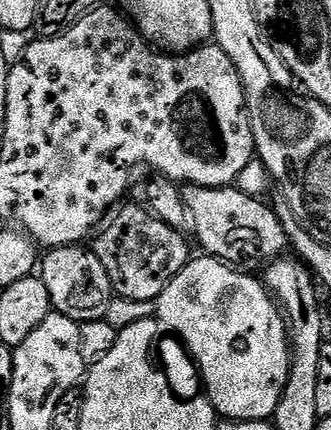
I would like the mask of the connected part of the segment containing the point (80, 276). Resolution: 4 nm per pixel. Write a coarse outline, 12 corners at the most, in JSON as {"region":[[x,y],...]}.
{"region":[[85,245],[46,250],[39,278],[53,311],[99,322],[111,277]]}

